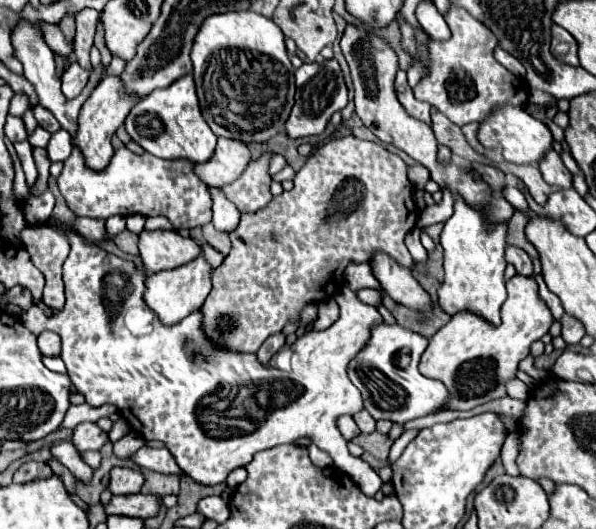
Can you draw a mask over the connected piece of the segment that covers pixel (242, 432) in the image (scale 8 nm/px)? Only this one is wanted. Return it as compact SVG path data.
M65 230L65 238L71 244L71 252L63 264L67 296L63 312L51 318L43 318L43 312L37 312L37 306L33 306L27 314L21 316L21 320L33 334L51 330L61 336L67 374L71 376L77 392L85 396L87 404L117 406L131 430L139 432L145 440L165 442L185 474L199 484L225 482L227 474L237 466L249 464L253 454L279 444L293 444L299 438L309 438L317 448L325 450L333 458L333 466L337 470L353 478L365 496L377 494L383 484L379 474L367 462L349 454L348 442L337 430L339 416L357 414L363 410L361 392L353 386L353 382L349 382L347 366L353 360L353 354L357 354L357 350L369 342L369 330L383 322L383 316L375 306L363 304L345 286L335 296L335 300L341 302L341 318L331 328L321 332L307 332L303 338L297 338L295 344L285 344L271 362L263 366L251 354L217 350L201 332L201 312L193 312L171 328L153 328L153 332L145 336L131 334L125 326L125 314L133 306L145 306L145 274L139 272L133 262L113 254L109 268L103 268L101 262L107 254L101 246L85 242L85 238L71 230Z

